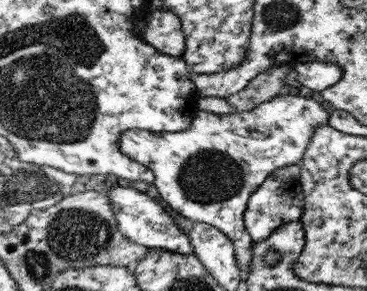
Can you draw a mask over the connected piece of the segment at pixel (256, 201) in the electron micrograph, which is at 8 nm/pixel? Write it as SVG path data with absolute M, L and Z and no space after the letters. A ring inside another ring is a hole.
M268 175L266 180L250 195L243 214L246 231L252 243L267 240L280 226L298 222L303 213L304 195L299 181L283 181Z

